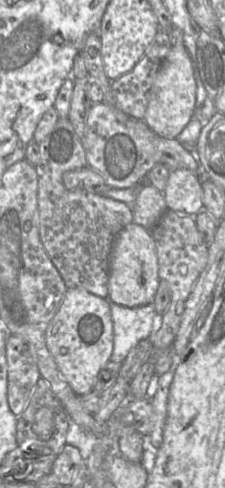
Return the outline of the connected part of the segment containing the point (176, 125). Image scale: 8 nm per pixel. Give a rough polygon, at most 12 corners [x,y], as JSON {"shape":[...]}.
{"shape":[[184,44],[172,45],[148,93],[144,122],[176,138],[195,113]]}

